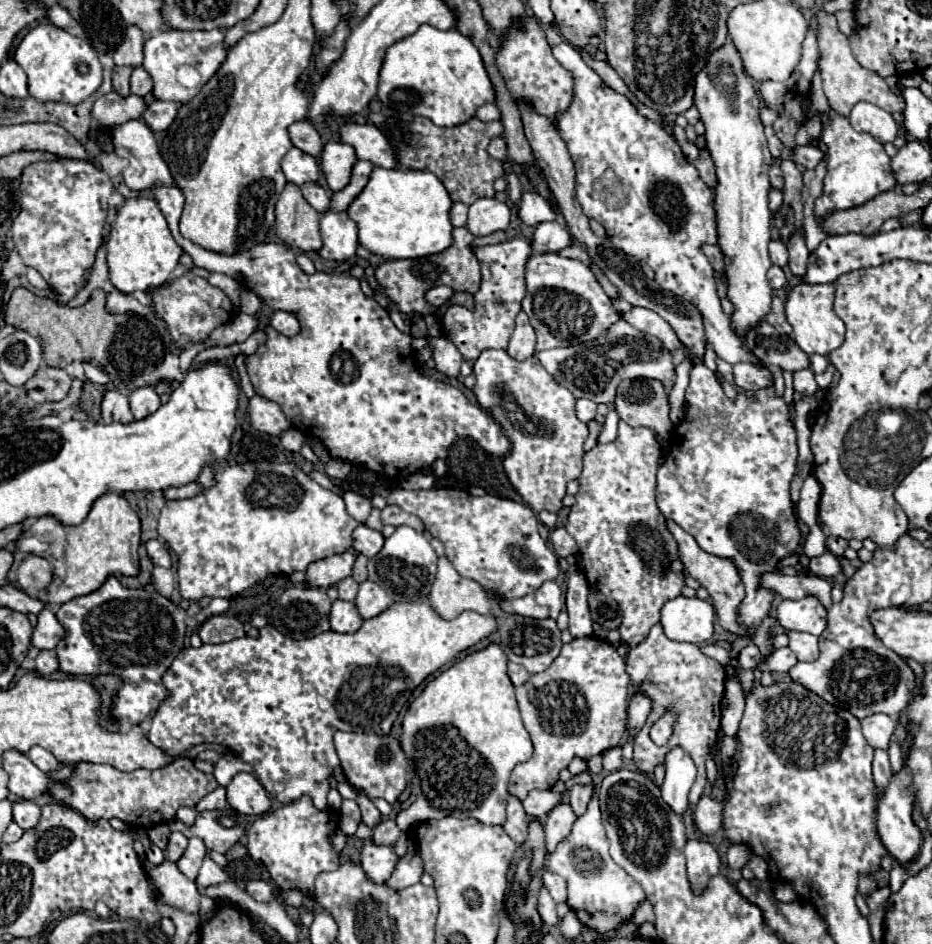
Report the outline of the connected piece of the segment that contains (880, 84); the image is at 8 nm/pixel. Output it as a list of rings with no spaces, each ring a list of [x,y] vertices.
[[[817,10],[815,18],[817,18],[817,24],[819,24],[819,28],[817,28],[819,72],[821,72],[821,78],[823,78],[823,90],[825,90],[825,96],[829,100],[831,110],[835,110],[841,116],[849,116],[851,108],[857,102],[871,102],[871,104],[877,104],[879,108],[883,108],[891,114],[901,112],[905,108],[901,88],[895,88],[895,90],[889,88],[887,82],[877,72],[867,70],[857,62],[857,58],[851,52],[849,38],[837,26],[835,14],[827,14],[823,10]]]

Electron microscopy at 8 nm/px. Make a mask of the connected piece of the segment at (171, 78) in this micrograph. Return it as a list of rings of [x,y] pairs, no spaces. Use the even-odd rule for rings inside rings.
[[[215,28],[209,32],[161,30],[155,36],[151,36],[143,48],[143,68],[147,70],[147,74],[153,80],[153,96],[157,100],[173,100],[179,104],[191,102],[227,58],[229,48],[225,46],[225,32],[227,32],[227,28]],[[181,66],[191,66],[199,72],[199,84],[197,86],[187,88],[179,82],[177,72]]]

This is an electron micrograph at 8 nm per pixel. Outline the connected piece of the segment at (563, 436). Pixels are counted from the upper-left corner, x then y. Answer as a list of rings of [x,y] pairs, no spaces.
[[[485,350],[477,358],[473,366],[473,374],[477,378],[473,392],[479,406],[487,408],[487,412],[499,422],[503,434],[511,442],[511,450],[503,458],[503,470],[509,482],[535,513],[544,509],[561,509],[563,496],[567,492],[565,486],[571,480],[579,478],[583,470],[583,454],[585,454],[583,442],[589,436],[587,424],[575,416],[575,396],[541,366],[537,356],[529,356],[519,362],[513,360],[507,354],[507,350]]]

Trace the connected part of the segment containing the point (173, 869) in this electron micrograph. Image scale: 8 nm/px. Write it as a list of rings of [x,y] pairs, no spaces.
[[[165,860],[163,864],[153,866],[147,874],[153,890],[161,896],[161,900],[167,906],[179,908],[187,914],[199,912],[201,894],[197,884],[189,880],[185,874],[181,874],[173,862]]]

